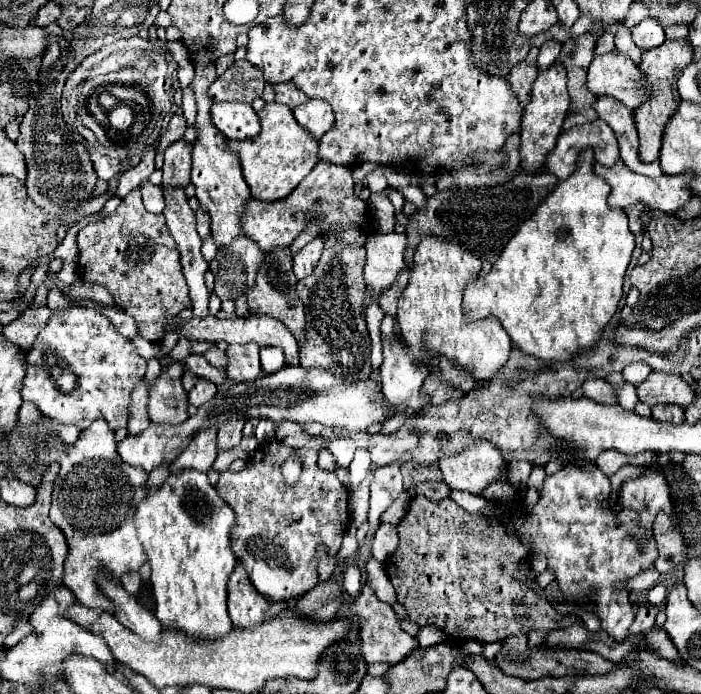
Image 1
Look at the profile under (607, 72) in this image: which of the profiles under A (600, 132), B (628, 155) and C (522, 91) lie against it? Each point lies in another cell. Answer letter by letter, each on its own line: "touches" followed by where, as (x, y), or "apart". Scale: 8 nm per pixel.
A: apart
B: touches (616, 99)
C: apart

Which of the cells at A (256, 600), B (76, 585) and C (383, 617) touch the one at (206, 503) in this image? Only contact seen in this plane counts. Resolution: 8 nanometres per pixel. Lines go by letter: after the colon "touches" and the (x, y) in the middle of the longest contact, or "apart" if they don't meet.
A: touches (226, 594)
B: touches (136, 528)
C: apart

